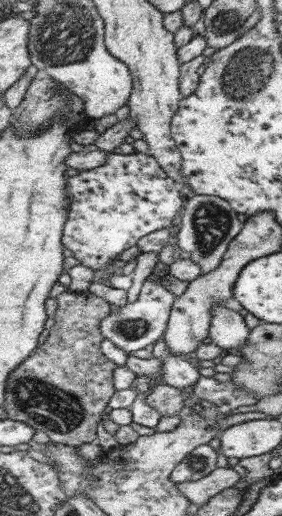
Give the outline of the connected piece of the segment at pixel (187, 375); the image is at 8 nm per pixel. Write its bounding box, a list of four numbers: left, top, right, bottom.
[152,340,198,389]

